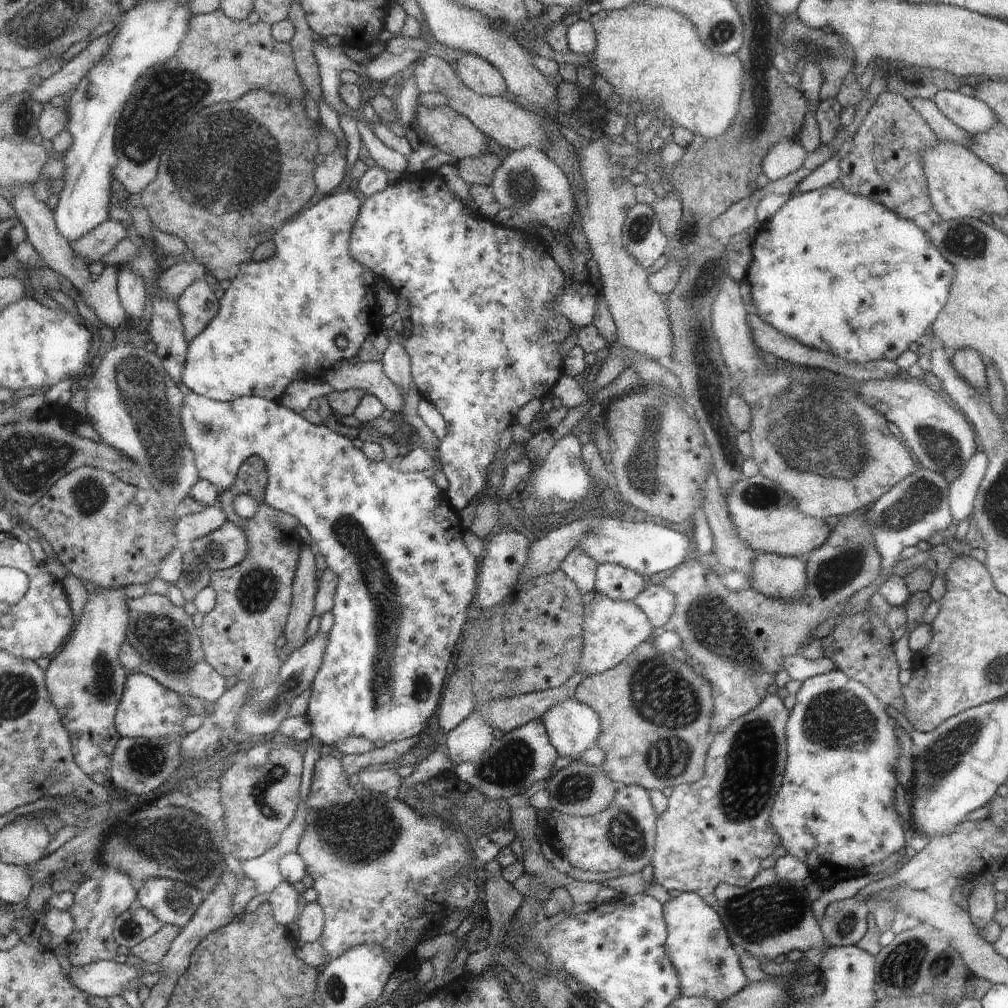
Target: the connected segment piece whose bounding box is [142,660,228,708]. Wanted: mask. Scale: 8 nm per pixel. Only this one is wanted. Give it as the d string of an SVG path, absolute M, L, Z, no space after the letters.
M206 660L188 673L171 672L159 665L144 662L142 672L152 676L180 695L193 695L213 708L225 696L226 678Z

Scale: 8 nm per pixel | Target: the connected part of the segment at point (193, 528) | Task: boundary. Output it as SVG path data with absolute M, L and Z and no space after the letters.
M209 507L202 513L180 518L176 526L179 542L198 541L223 528L230 518L223 508Z

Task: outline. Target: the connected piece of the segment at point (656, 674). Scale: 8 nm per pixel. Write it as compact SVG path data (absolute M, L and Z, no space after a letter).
M653 639L646 640L618 667L586 676L576 688L574 698L597 710L601 718L601 728L604 731L601 732L597 746L606 754L602 768L618 784L636 784L644 786L646 790L660 790L697 783L705 775L706 758L711 748L708 736L714 708L712 688L704 678L704 690L694 690L692 684L670 664L673 655L676 654L658 651Z

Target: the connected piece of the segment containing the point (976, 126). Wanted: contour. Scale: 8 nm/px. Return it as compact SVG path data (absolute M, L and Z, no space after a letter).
M942 90L933 102L944 116L970 135L986 133L998 122L994 110L976 97L962 92Z

